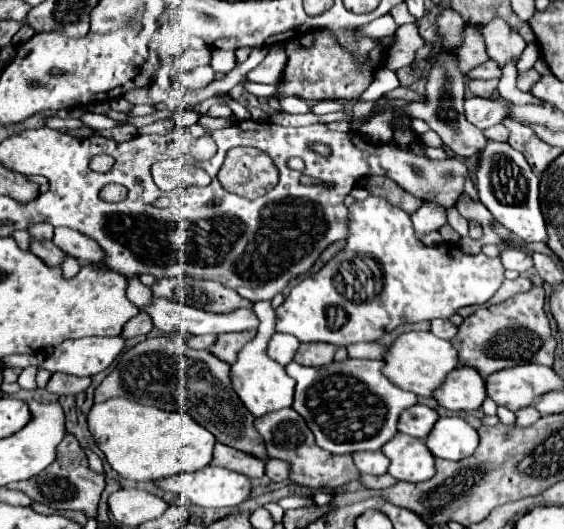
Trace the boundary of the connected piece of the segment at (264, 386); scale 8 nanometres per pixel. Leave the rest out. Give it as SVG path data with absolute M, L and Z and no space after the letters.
M270 301L254 303L254 313L260 319L258 335L248 345L244 345L244 349L238 353L238 361L232 365L230 379L232 379L234 391L238 393L240 401L246 405L246 409L254 417L260 417L270 411L280 411L280 409L292 405L294 381L292 381L292 377L288 377L284 367L280 363L276 363L274 359L270 359L266 353L266 345L268 345L272 333L276 333L276 317L274 317L274 309L272 309Z

